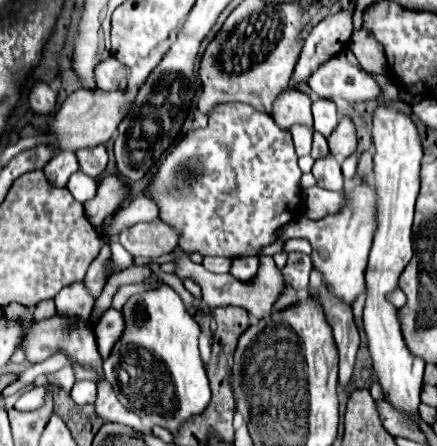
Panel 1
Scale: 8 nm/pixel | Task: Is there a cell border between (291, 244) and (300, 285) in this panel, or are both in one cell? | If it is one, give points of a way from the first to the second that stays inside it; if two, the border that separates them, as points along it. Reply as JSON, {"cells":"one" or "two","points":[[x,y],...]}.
{"cells":"two","points":[[288,254],[298,252],[310,255]]}

